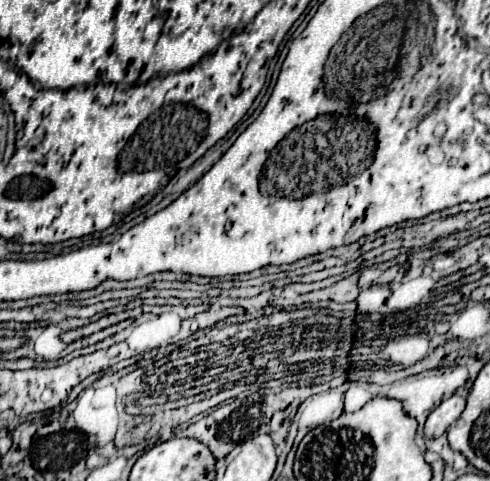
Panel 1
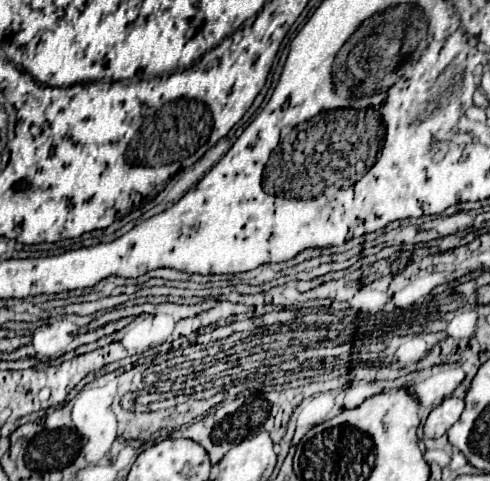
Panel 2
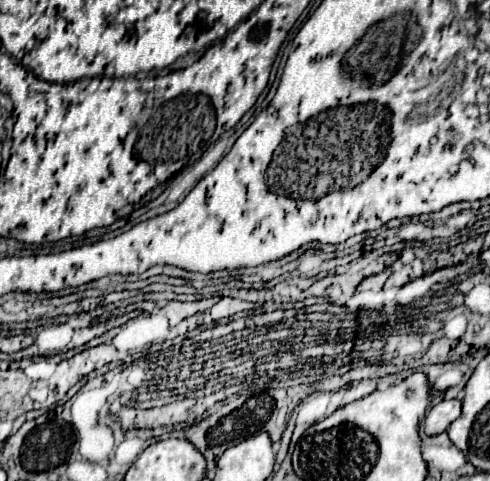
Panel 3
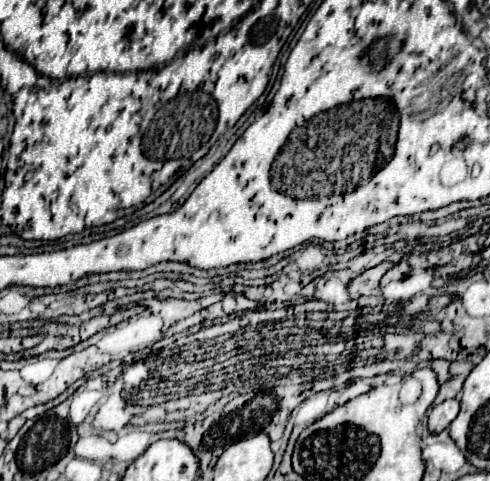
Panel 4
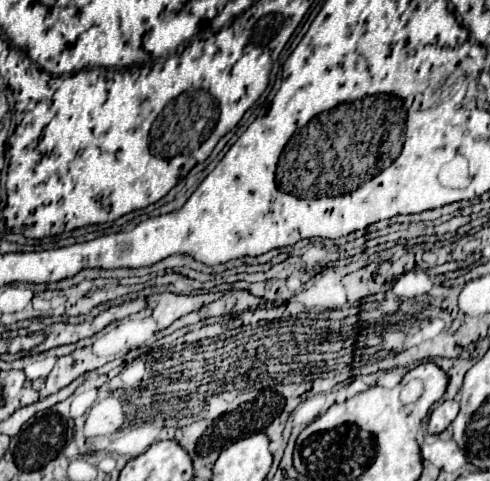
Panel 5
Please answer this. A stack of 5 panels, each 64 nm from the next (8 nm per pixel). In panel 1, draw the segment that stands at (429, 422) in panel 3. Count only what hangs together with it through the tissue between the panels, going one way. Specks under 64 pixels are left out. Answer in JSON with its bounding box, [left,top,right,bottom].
[424,394,466,438]

